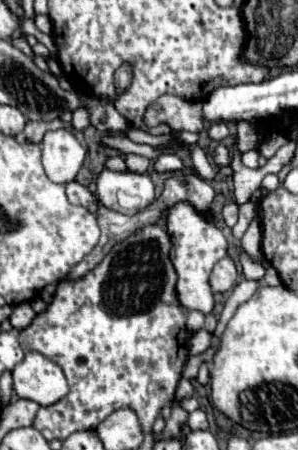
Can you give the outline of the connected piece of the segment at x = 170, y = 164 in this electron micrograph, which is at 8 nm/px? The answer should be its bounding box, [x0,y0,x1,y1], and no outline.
[153,153,183,173]

